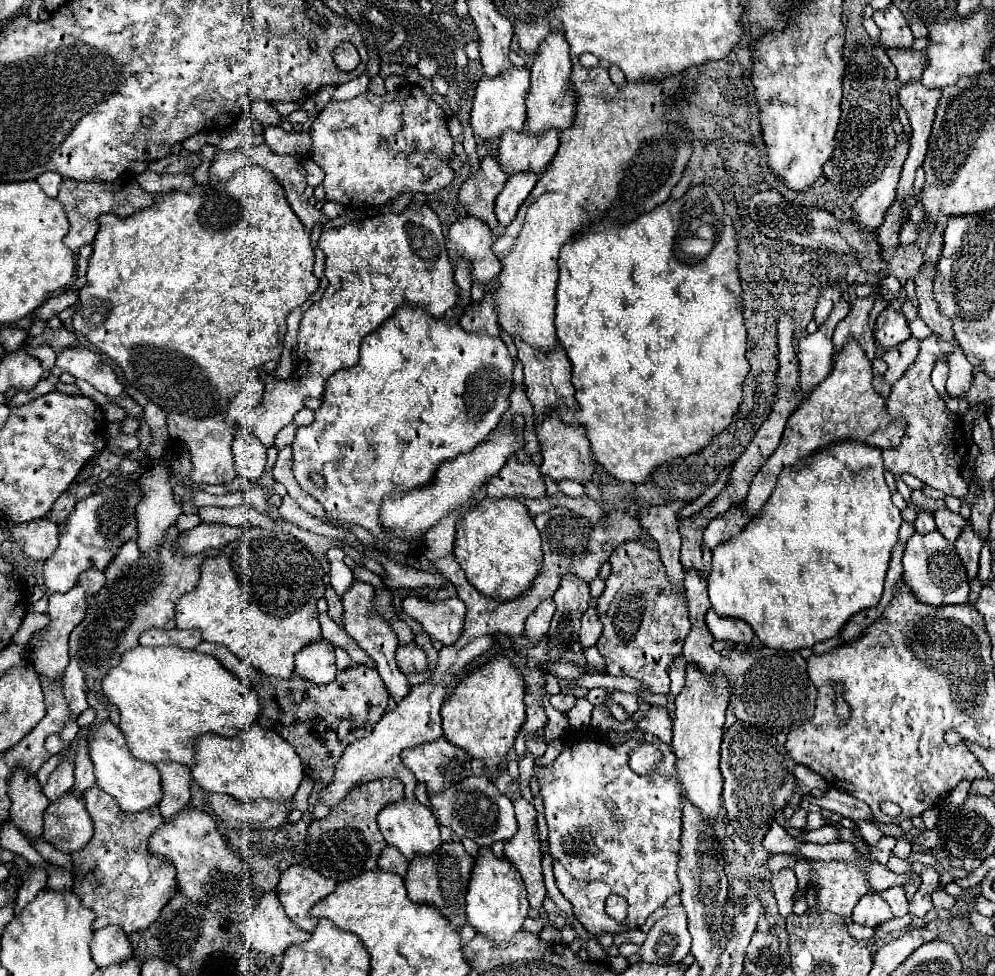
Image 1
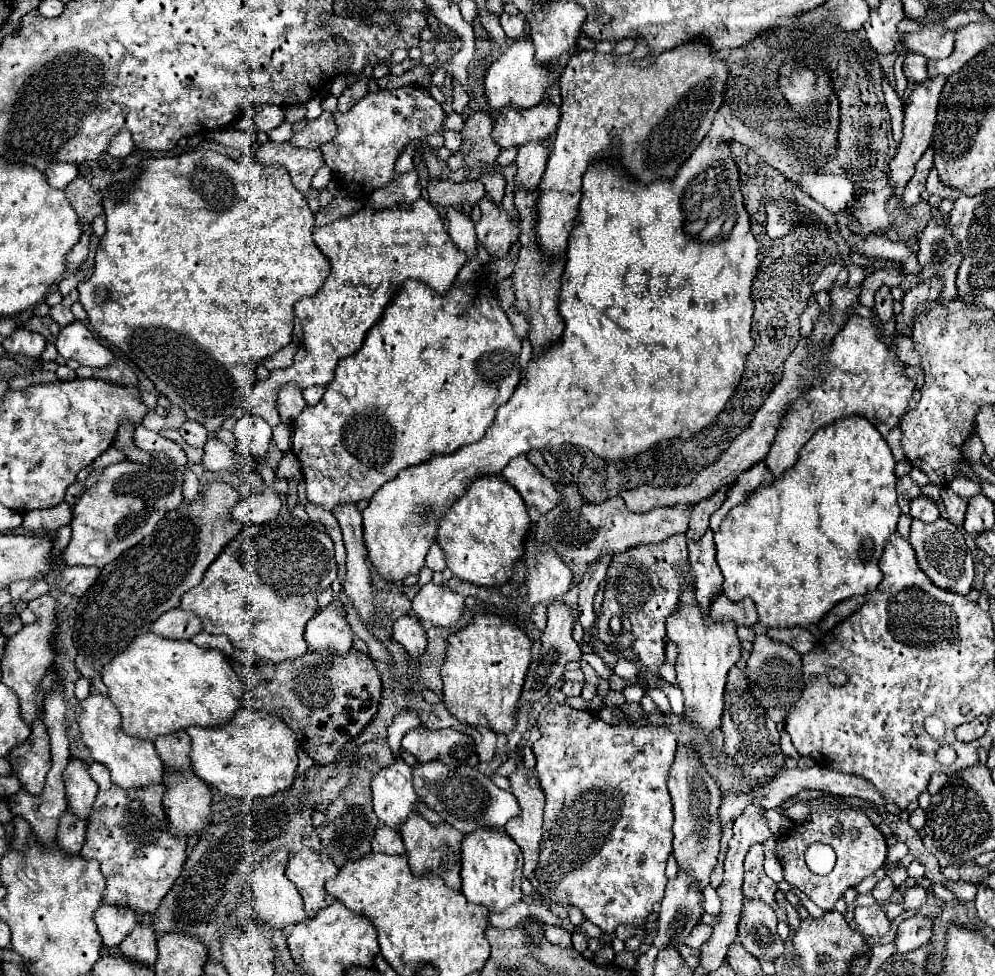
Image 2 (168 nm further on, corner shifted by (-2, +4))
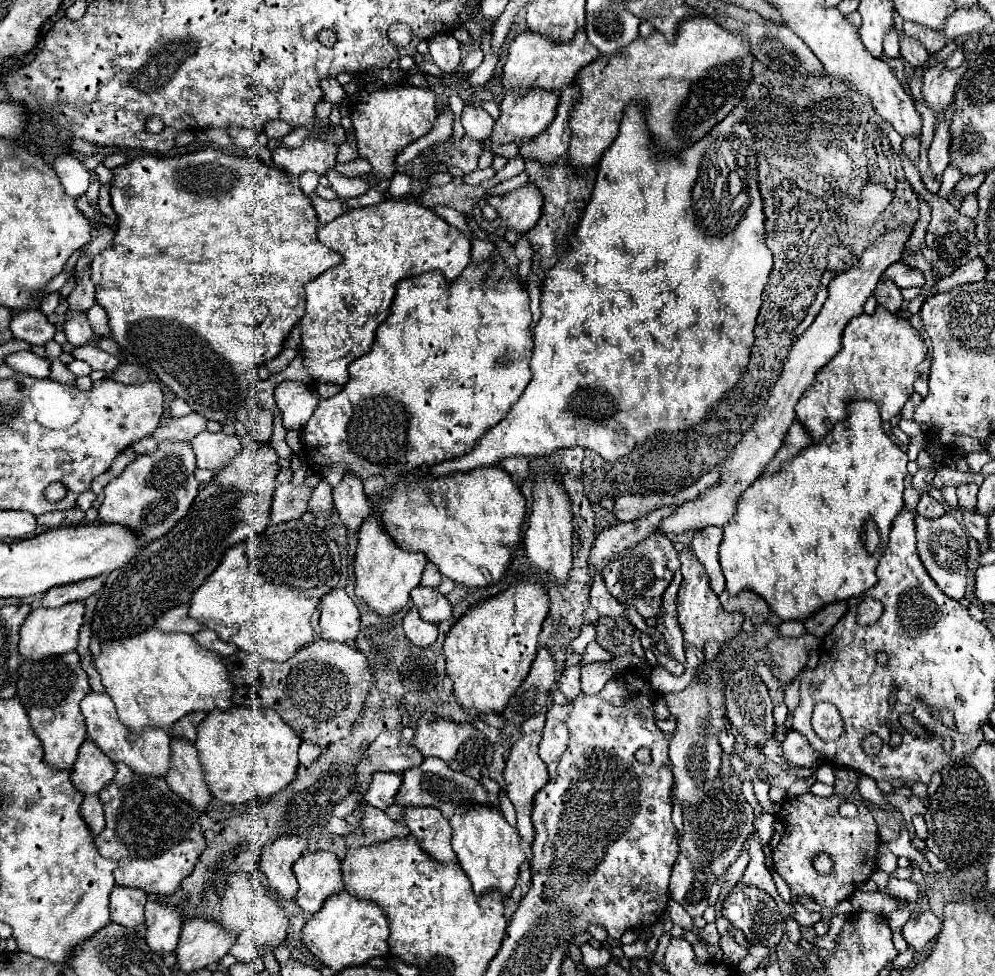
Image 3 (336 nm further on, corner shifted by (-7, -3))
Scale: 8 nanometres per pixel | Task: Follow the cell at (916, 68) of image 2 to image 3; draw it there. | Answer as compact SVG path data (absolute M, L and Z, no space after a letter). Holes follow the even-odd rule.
M907 35L901 37L901 55L905 61L909 61L911 67L923 67L929 59L927 49L921 43L917 43L917 39L911 39Z

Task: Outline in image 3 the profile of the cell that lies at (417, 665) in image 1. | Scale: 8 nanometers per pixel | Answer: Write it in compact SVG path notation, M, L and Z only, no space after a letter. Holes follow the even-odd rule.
M411 607L409 613L403 617L403 629L405 637L417 647L429 647L437 639L437 625L423 621L415 607Z

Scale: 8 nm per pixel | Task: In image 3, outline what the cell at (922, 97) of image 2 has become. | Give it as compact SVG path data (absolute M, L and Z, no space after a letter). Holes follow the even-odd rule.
M933 65L923 73L923 99L933 109L933 115L939 119L943 111L953 103L955 85L967 71L967 65L955 71L943 71L943 67Z

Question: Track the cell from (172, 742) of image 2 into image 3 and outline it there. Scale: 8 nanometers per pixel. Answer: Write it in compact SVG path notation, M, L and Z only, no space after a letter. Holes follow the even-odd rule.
M195 713L195 715L185 715L179 723L175 723L171 727L171 737L179 737L179 739L187 739L187 741L195 741L197 735L197 725L203 719L203 713Z

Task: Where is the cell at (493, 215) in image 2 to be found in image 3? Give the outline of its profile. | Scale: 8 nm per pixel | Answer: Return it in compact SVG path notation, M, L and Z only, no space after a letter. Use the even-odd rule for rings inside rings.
M525 185L505 197L487 197L487 203L499 213L499 221L503 229L511 229L517 235L523 235L531 227L535 227L539 215L541 215L541 203L539 191L535 187Z

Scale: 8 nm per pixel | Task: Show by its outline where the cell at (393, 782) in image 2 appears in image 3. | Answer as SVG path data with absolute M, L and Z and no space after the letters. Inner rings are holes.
M377 773L371 781L371 789L365 795L365 801L381 811L387 811L391 805L395 805L395 797L401 789L403 777L397 773Z

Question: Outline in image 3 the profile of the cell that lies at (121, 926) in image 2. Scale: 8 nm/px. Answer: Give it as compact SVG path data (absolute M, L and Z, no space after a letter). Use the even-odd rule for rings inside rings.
M115 887L111 891L111 903L109 903L109 911L111 911L111 921L125 927L125 929L133 929L137 931L139 927L143 927L143 907L147 903L147 895L143 895L143 891L139 889L127 889L127 887Z

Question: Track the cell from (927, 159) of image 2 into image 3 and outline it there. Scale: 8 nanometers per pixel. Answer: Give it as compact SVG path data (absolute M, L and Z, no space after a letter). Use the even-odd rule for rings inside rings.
M943 117L939 119L939 127L935 129L935 137L929 147L929 169L935 177L941 177L949 165L949 137L949 123Z

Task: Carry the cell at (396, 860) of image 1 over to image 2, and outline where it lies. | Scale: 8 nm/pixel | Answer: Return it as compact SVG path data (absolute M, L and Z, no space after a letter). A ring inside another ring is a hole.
M380 824L374 832L372 840L372 850L374 852L384 852L384 854L404 854L404 844L400 832L394 832L392 828L386 828L386 824Z

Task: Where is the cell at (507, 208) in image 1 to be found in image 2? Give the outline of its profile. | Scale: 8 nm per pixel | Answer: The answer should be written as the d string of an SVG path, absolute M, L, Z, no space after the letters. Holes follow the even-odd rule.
M546 140L546 144L522 144L522 148L518 148L518 156L516 156L518 188L520 186L536 188L540 184L542 174L546 170L548 152L550 152L550 140Z

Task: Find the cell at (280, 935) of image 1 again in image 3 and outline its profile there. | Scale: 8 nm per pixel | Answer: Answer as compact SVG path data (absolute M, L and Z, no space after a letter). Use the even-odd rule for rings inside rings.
M289 835L285 839L277 839L275 843L263 849L261 871L267 877L267 887L271 893L295 901L299 885L291 867L303 855L305 847L307 847L305 839L299 839L297 835Z

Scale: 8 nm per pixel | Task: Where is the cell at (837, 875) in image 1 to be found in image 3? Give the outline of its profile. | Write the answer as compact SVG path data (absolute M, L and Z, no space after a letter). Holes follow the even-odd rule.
M811 793L789 797L783 803L781 813L775 819L775 833L771 839L771 851L773 851L773 865L775 871L785 879L785 883L791 889L793 895L793 909L795 909L795 921L799 925L815 925L821 921L821 913L807 911L801 903L799 897L811 897L815 903L821 907L833 909L841 901L849 899L855 889L859 889L861 883L865 883L871 873L877 867L877 847L879 847L879 833L875 819L867 805L863 801L851 797L847 801L855 803L859 813L853 819L847 819L839 813L839 805L845 799L839 799L837 795L831 797L815 797ZM823 851L831 855L835 861L835 871L829 877L821 877L813 869L813 857Z

